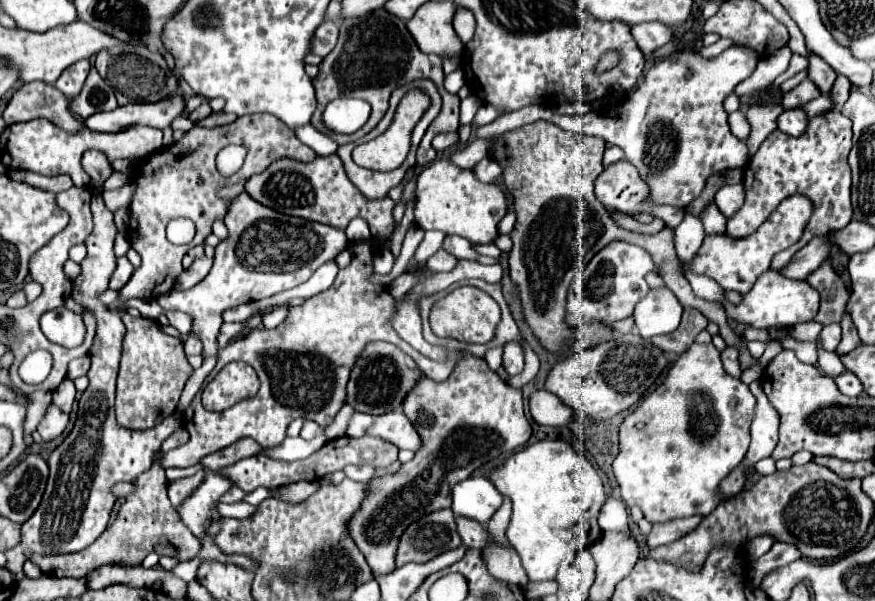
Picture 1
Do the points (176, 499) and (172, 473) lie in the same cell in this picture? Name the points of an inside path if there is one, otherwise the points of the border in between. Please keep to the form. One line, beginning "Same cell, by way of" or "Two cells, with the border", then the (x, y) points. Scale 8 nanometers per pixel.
Two cells, with the border (168, 483), (174, 482), (175, 480), (181, 478), (192, 476), (193, 474), (196, 474), (198, 471), (204, 469)

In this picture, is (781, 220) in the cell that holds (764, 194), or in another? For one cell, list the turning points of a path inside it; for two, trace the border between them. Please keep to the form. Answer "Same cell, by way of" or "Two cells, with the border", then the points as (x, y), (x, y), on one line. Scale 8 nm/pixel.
Two cells, with the border (761, 225), (765, 223), (765, 220), (769, 219), (772, 211), (776, 210), (777, 206), (784, 199), (788, 199), (789, 196)

